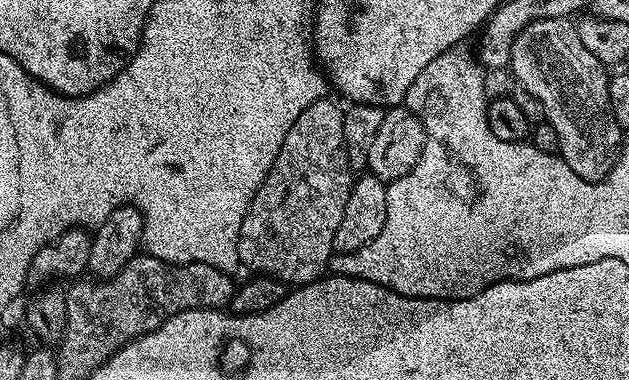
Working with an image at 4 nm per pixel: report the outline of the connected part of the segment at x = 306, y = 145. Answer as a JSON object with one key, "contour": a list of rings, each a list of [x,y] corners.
{"contour":[[[331,98],[318,100],[307,107],[301,114],[301,118],[297,118],[297,122],[293,122],[293,130],[289,130],[289,134],[285,134],[285,142],[281,146],[281,150],[277,154],[277,158],[265,178],[265,182],[261,182],[261,186],[253,198],[253,202],[245,214],[245,222],[241,222],[239,263],[244,269],[246,267],[252,268],[252,273],[271,276],[274,280],[280,280],[282,284],[288,286],[313,284],[328,271],[332,255],[335,252],[337,226],[341,226],[341,214],[345,214],[345,202],[349,202],[349,194],[351,193],[351,185],[353,183],[353,169],[345,150],[345,122],[343,121],[343,113],[344,109],[342,107],[338,108],[331,101]]]}

